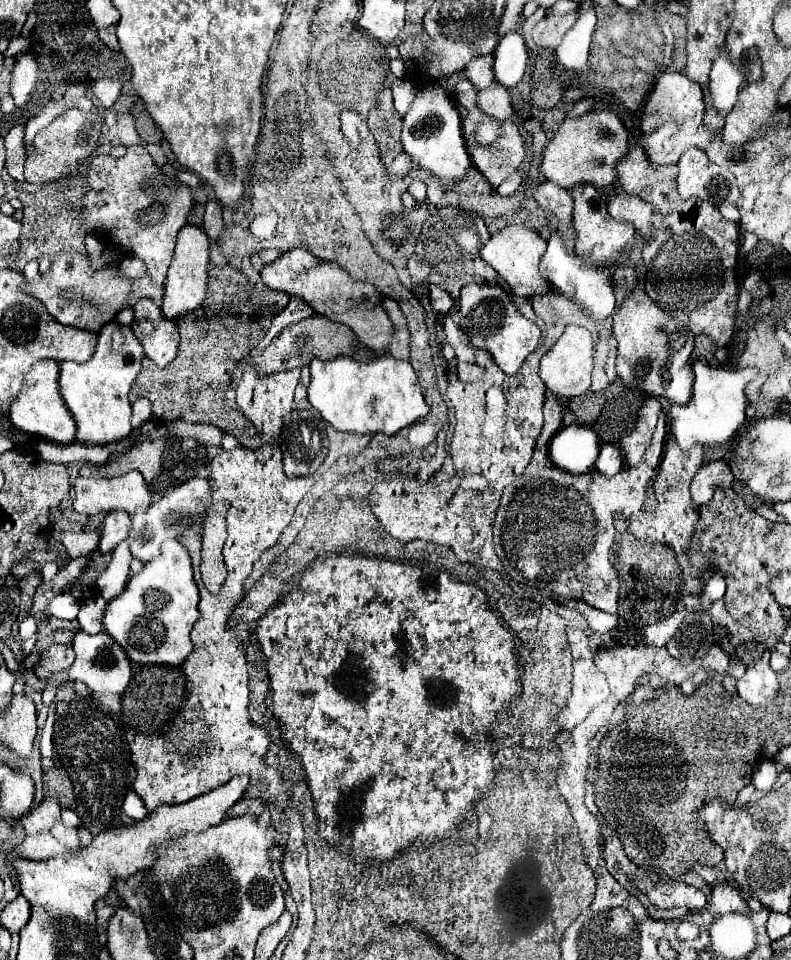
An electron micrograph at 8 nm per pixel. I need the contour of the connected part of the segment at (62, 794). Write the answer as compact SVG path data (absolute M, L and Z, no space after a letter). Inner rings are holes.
M50 769L42 777L44 797L56 797L64 809L74 809L74 787L66 769Z

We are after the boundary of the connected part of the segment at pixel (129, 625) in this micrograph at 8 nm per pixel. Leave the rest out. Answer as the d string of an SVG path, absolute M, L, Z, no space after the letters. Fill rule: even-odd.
M164 541L160 555L134 575L124 593L112 599L104 611L104 631L126 651L130 661L140 665L182 665L194 651L190 641L192 625L198 619L198 587L192 575L188 549L176 541Z

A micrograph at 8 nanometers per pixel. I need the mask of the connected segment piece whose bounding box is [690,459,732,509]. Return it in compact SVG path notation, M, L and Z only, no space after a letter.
M720 459L720 461L712 461L704 467L700 467L700 471L694 475L692 483L690 483L690 495L692 495L692 505L698 509L700 505L704 505L706 501L710 501L716 485L722 483L722 477L732 477L730 467Z

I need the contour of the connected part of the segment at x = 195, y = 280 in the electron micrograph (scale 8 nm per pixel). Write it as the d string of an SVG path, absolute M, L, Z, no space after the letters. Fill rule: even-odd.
M186 225L180 229L178 239L176 239L176 249L174 249L174 259L168 269L166 285L164 285L164 303L162 303L162 313L166 319L176 321L180 315L186 315L188 311L194 311L196 307L202 305L206 299L208 291L208 237L202 229L194 225Z

